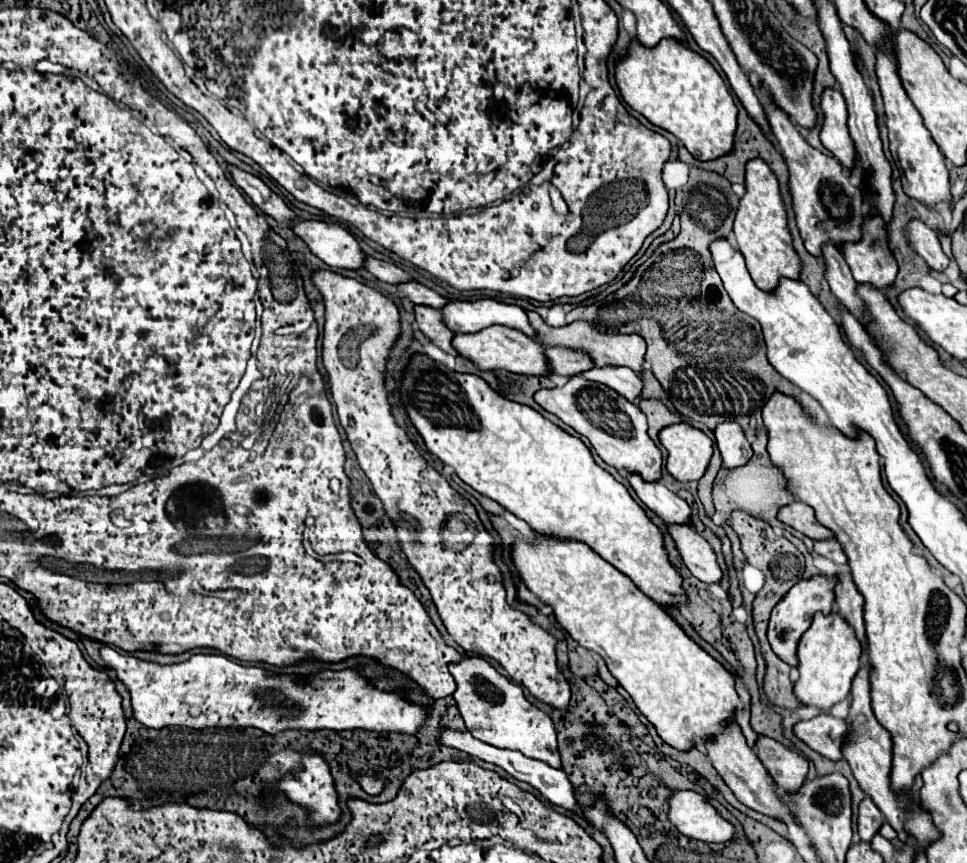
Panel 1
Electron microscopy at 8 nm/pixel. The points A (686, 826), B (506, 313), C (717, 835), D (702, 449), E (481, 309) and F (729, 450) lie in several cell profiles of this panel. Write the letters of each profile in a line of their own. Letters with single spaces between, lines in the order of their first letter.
A C
B E
D
F

